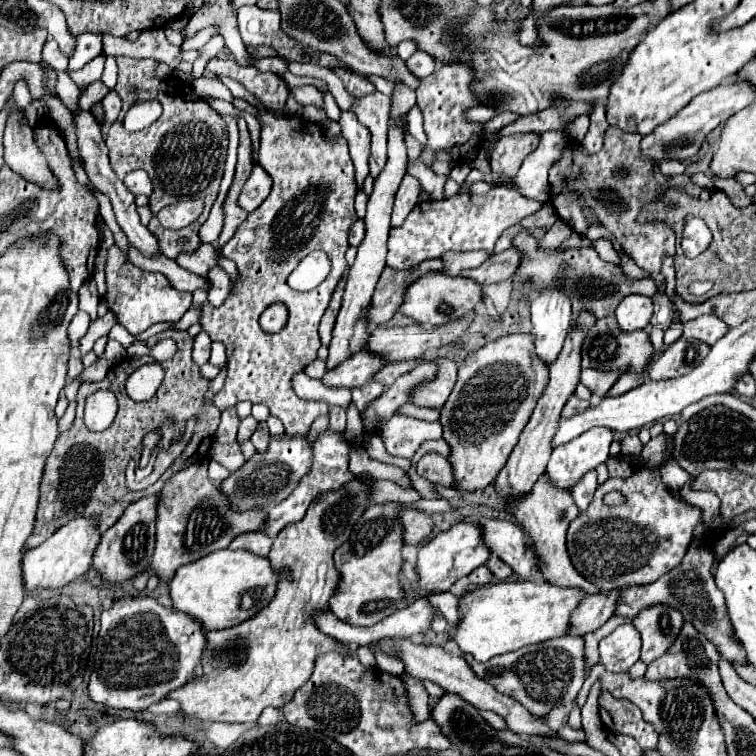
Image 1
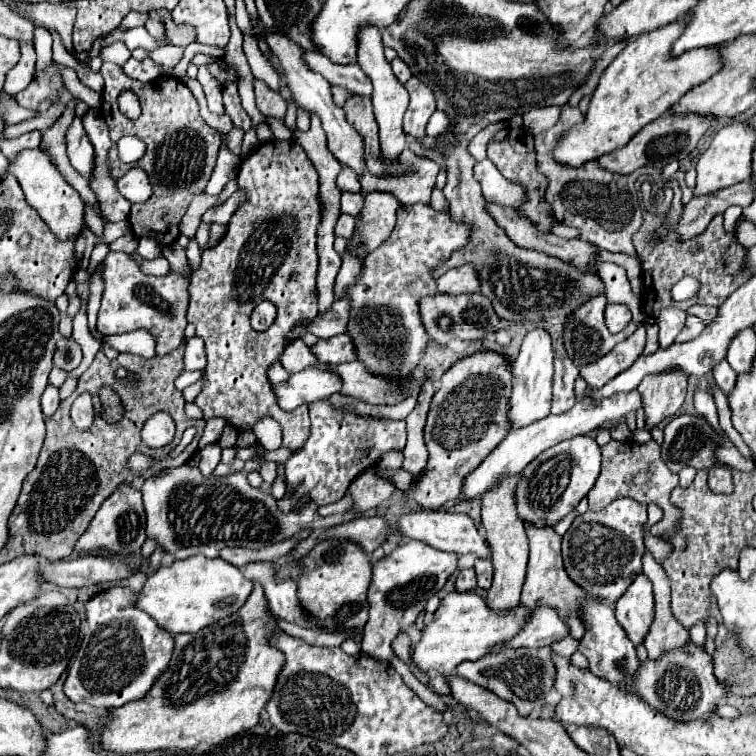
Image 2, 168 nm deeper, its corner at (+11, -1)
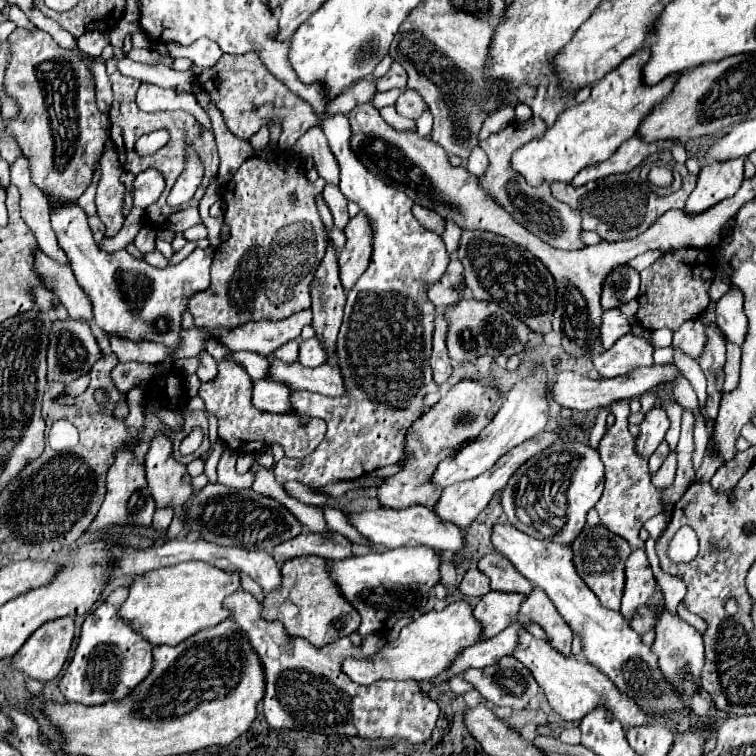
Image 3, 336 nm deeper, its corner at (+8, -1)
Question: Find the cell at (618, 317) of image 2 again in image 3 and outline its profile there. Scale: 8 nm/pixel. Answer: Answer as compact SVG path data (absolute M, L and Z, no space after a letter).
M612 308L612 310L606 310L602 314L602 344L604 348L610 348L620 336L628 334L630 332L630 322L628 318L620 312L620 308Z

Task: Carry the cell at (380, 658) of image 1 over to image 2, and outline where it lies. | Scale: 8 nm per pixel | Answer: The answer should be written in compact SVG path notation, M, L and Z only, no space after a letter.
M405 542L397 546L391 554L383 556L373 564L373 576L367 590L367 602L369 602L369 620L363 626L365 638L363 638L363 652L373 654L373 658L381 658L383 662L389 662L393 656L391 642L399 634L399 630L407 630L417 616L423 612L427 600L437 594L447 578L457 568L457 554L433 550L431 546L425 546L425 542Z

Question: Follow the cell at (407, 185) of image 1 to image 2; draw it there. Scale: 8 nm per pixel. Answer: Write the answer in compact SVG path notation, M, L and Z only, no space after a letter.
M365 194L365 204L357 216L353 236L349 238L349 254L365 258L391 234L399 202L391 194Z

